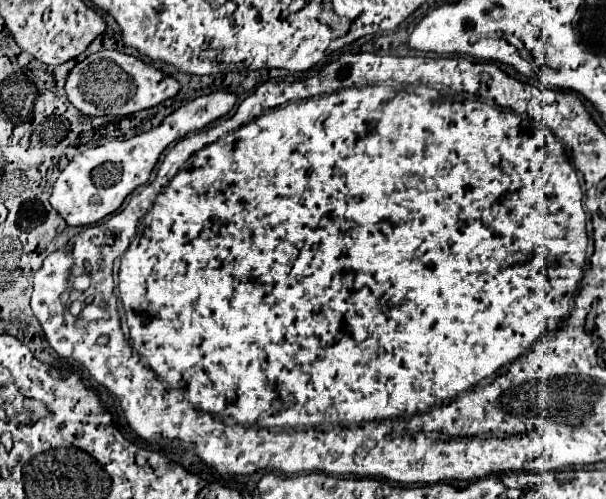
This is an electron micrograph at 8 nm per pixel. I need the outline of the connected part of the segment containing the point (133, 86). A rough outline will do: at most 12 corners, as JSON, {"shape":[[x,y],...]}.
{"shape":[[118,50],[78,62],[68,100],[88,116],[128,116],[180,82]]}

